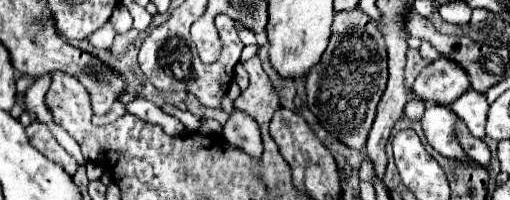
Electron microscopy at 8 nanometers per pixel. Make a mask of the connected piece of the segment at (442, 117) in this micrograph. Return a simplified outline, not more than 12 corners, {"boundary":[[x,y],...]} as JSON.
{"boundary":[[428,103],[422,129],[440,155],[468,161],[448,105]]}

